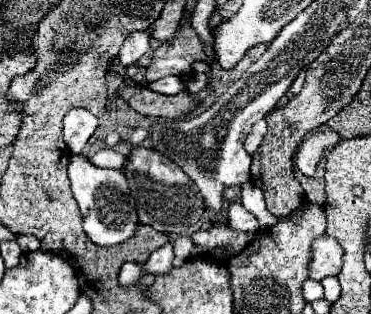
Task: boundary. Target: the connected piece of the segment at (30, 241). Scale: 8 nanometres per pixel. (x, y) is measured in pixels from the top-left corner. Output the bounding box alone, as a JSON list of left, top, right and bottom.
[17,235,41,251]

